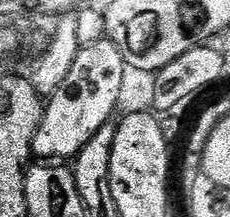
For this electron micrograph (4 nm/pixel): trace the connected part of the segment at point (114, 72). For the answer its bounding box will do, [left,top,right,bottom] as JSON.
[33,39,126,159]

